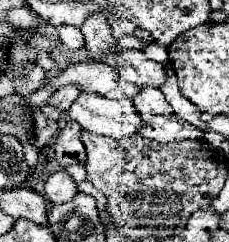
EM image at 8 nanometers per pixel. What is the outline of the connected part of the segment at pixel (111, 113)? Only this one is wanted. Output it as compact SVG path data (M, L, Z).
M81 93L67 109L67 115L83 129L113 139L131 137L141 127L141 117L131 99L107 99L93 93Z

